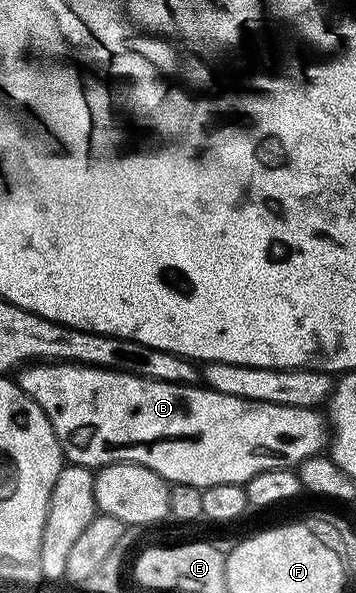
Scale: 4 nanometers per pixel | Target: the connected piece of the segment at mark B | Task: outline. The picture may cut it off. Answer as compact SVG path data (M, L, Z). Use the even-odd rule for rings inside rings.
M34 363L19 368L18 382L20 388L39 405L42 413L50 421L54 429L60 448L64 450L64 458L68 463L77 463L83 467L99 469L108 467L111 463L133 463L142 465L154 473L158 473L169 485L182 484L194 486L199 489L226 485L227 483L247 484L258 473L278 471L281 469L299 468L303 459L311 455L321 454L330 439L330 427L325 416L319 410L311 407L291 407L290 405L268 404L266 401L246 400L238 397L231 390L211 391L205 385L189 385L187 383L167 383L166 381L150 381L146 377L131 375L125 371L111 371L105 367L87 367L81 363Z

